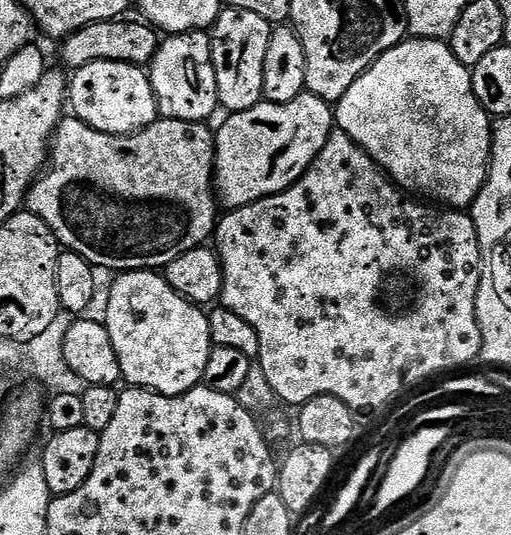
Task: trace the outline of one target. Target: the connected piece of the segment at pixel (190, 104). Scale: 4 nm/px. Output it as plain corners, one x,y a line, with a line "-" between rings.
186,31
183,35
166,36
151,58
149,74
162,118
207,123
210,115
220,110
211,36
207,31

